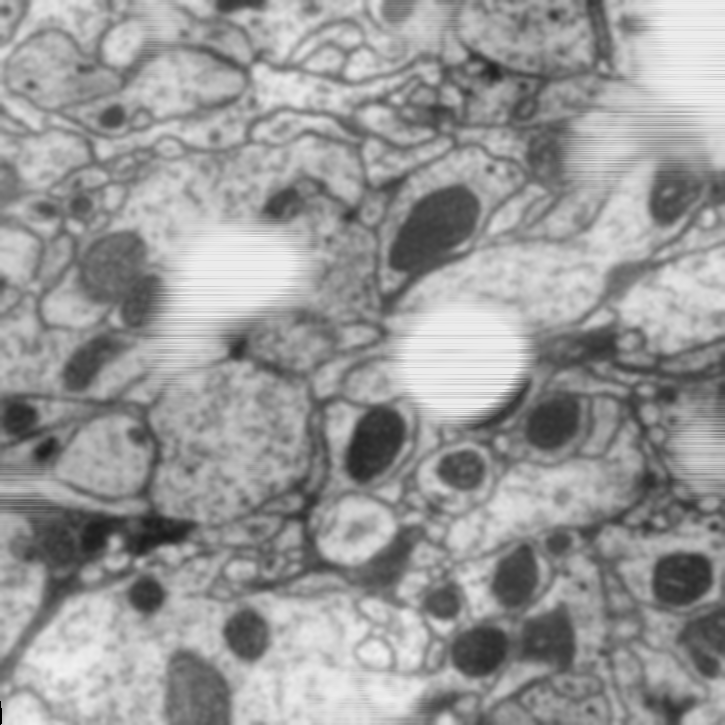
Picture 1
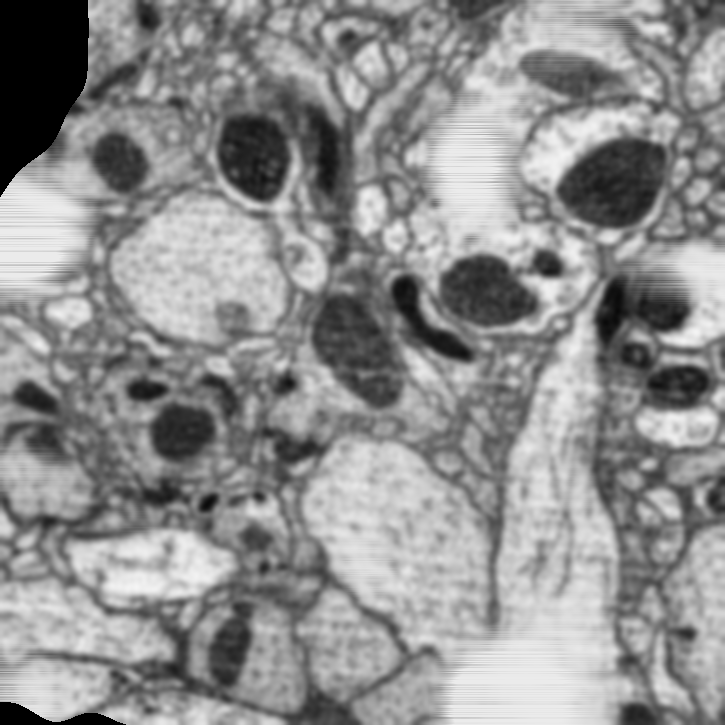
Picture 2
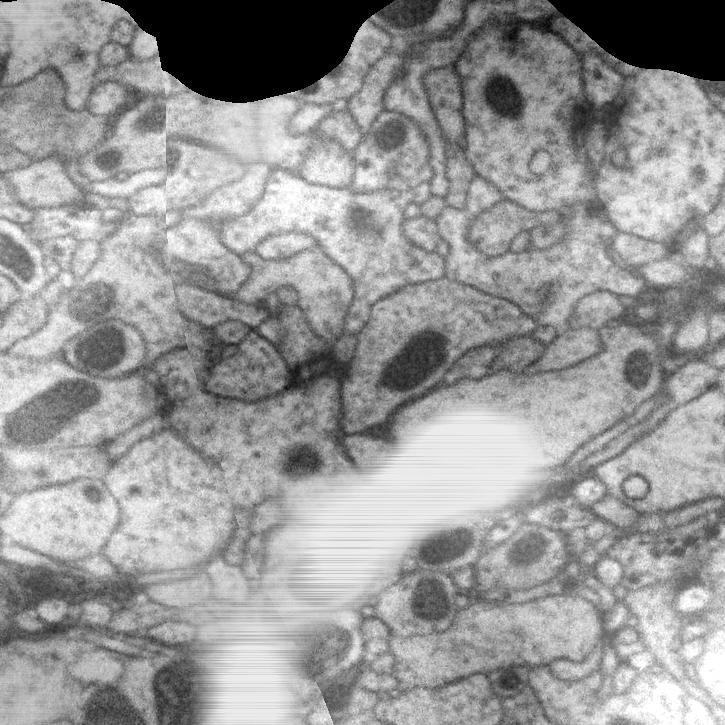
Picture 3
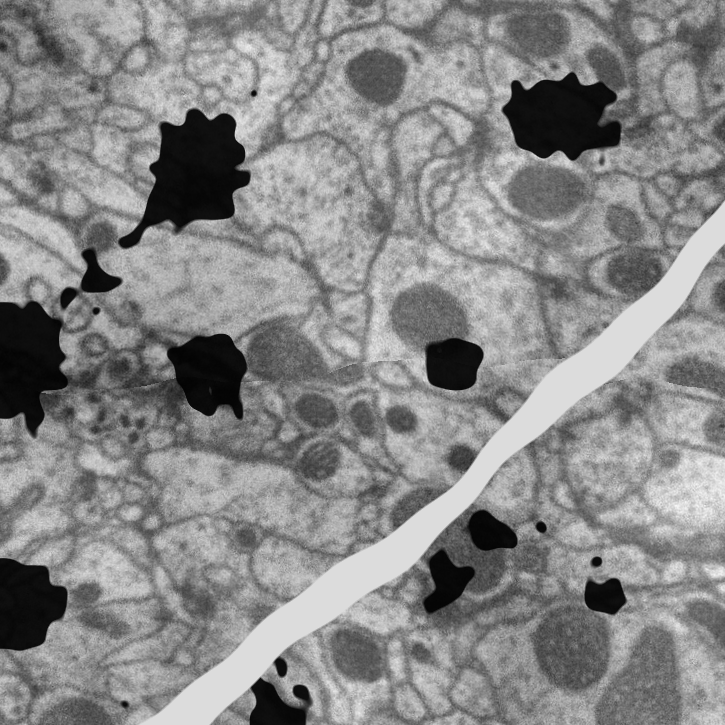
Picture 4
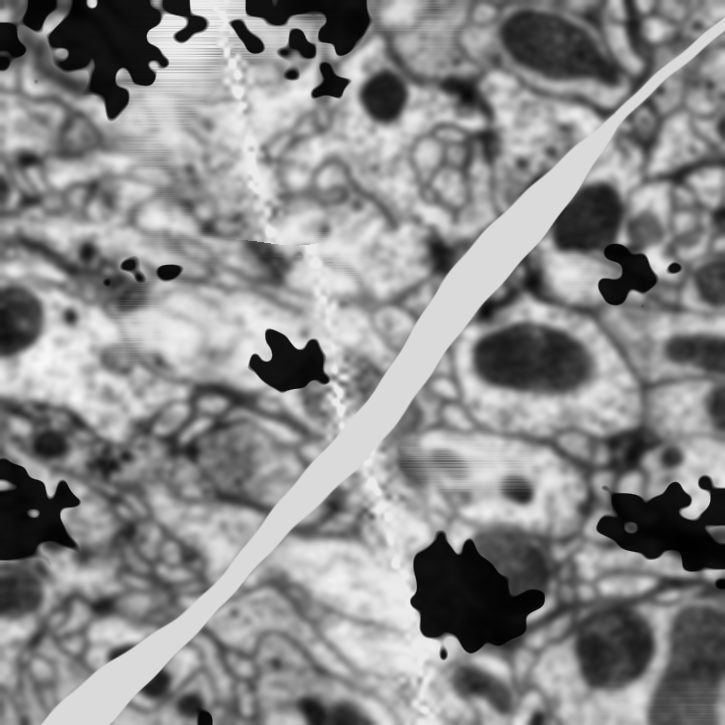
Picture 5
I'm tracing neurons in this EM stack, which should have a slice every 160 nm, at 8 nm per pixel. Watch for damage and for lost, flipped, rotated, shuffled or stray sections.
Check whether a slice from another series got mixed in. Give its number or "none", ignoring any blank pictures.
2

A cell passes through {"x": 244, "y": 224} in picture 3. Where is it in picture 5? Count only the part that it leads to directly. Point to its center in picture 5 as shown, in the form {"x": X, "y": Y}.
{"x": 376, "y": 115}

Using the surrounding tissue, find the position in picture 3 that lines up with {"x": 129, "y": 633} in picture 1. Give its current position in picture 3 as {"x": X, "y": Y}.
{"x": 61, "y": 681}

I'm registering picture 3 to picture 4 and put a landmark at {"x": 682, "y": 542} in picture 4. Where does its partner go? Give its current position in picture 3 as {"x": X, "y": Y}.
{"x": 83, "y": 585}

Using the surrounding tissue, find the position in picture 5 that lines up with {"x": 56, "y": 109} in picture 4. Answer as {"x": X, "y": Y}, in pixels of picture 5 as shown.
{"x": 40, "y": 162}

